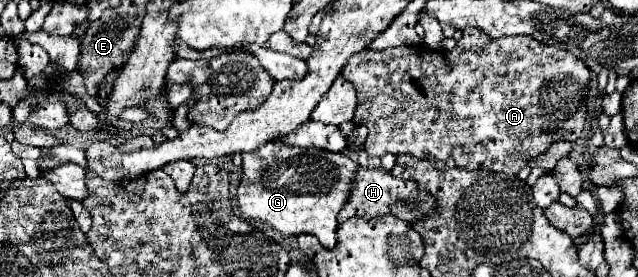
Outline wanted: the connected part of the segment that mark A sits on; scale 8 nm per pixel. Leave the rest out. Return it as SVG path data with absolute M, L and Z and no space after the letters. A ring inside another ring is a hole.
M466 27L452 51L434 53L422 49L422 45L394 47L380 53L362 49L348 59L340 75L356 87L358 107L354 123L360 125L366 121L368 125L368 155L382 157L384 153L406 153L428 159L432 167L440 171L462 167L506 175L518 175L530 159L538 157L554 141L576 141L580 137L586 119L584 99L590 79L586 63L566 49L538 43L530 35L492 39L476 27Z

